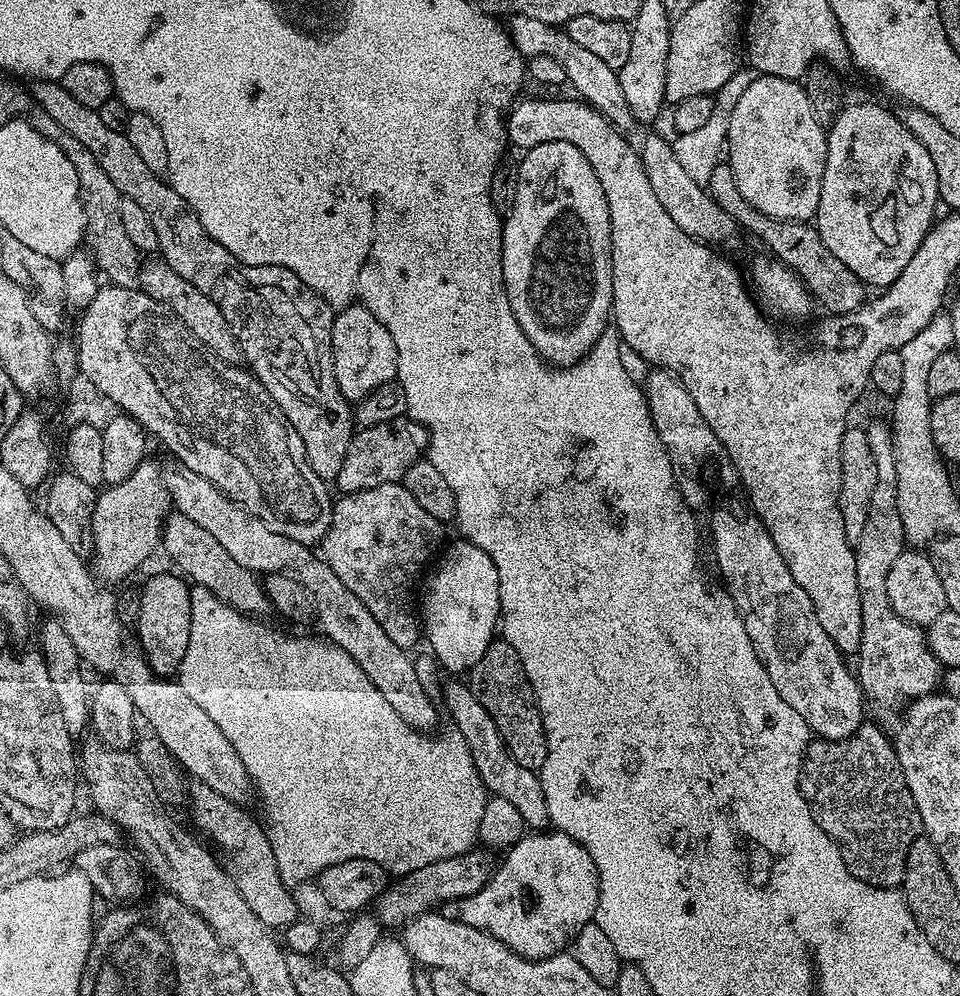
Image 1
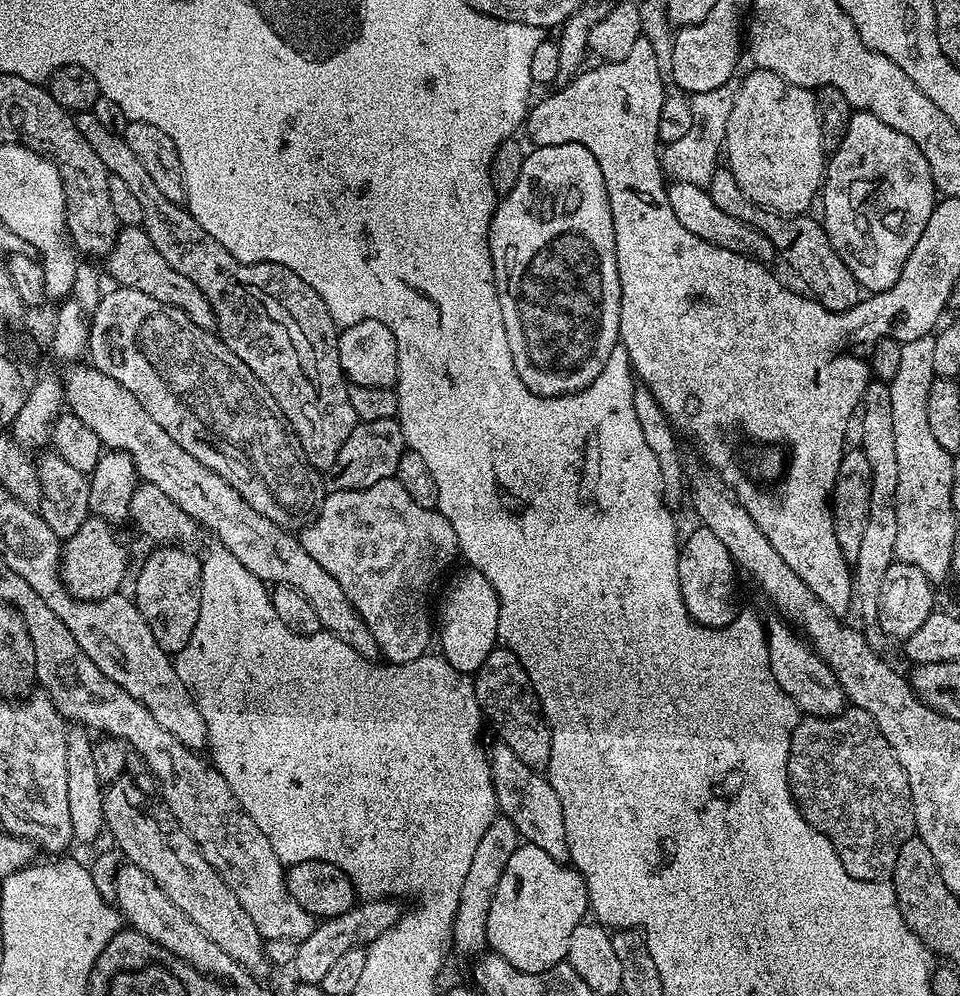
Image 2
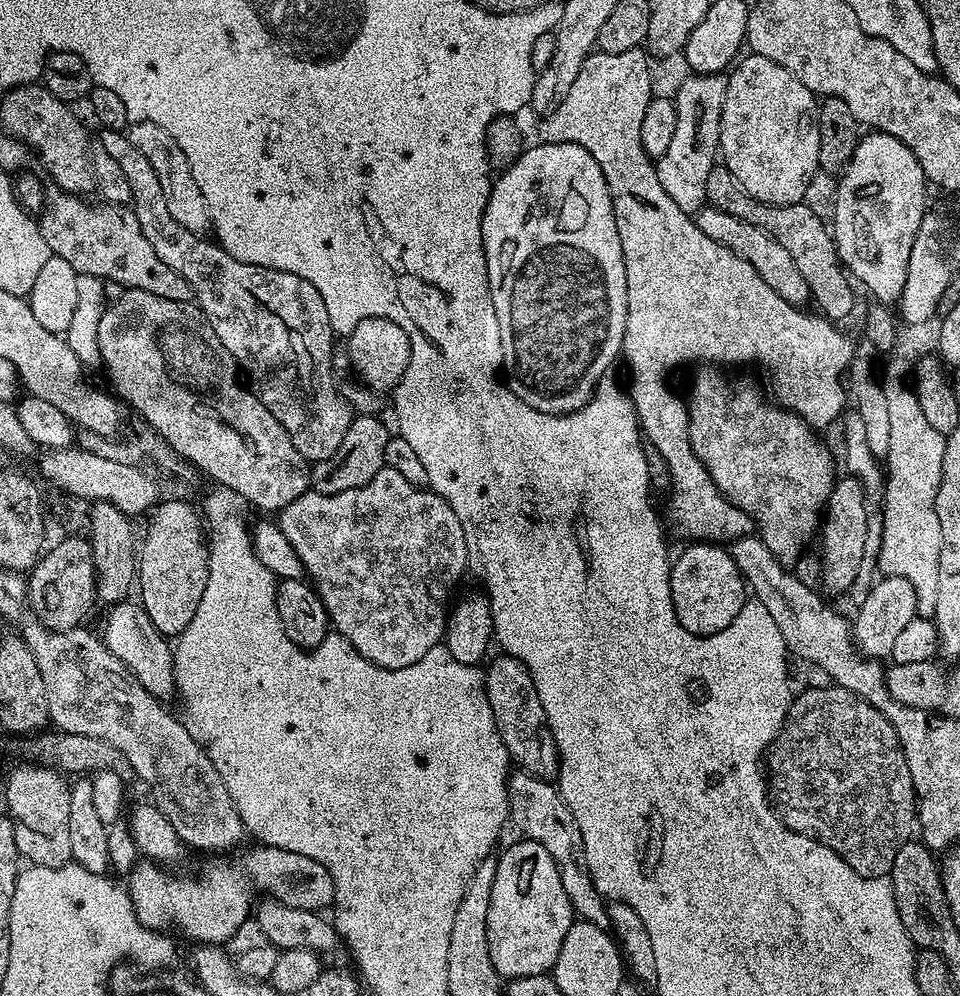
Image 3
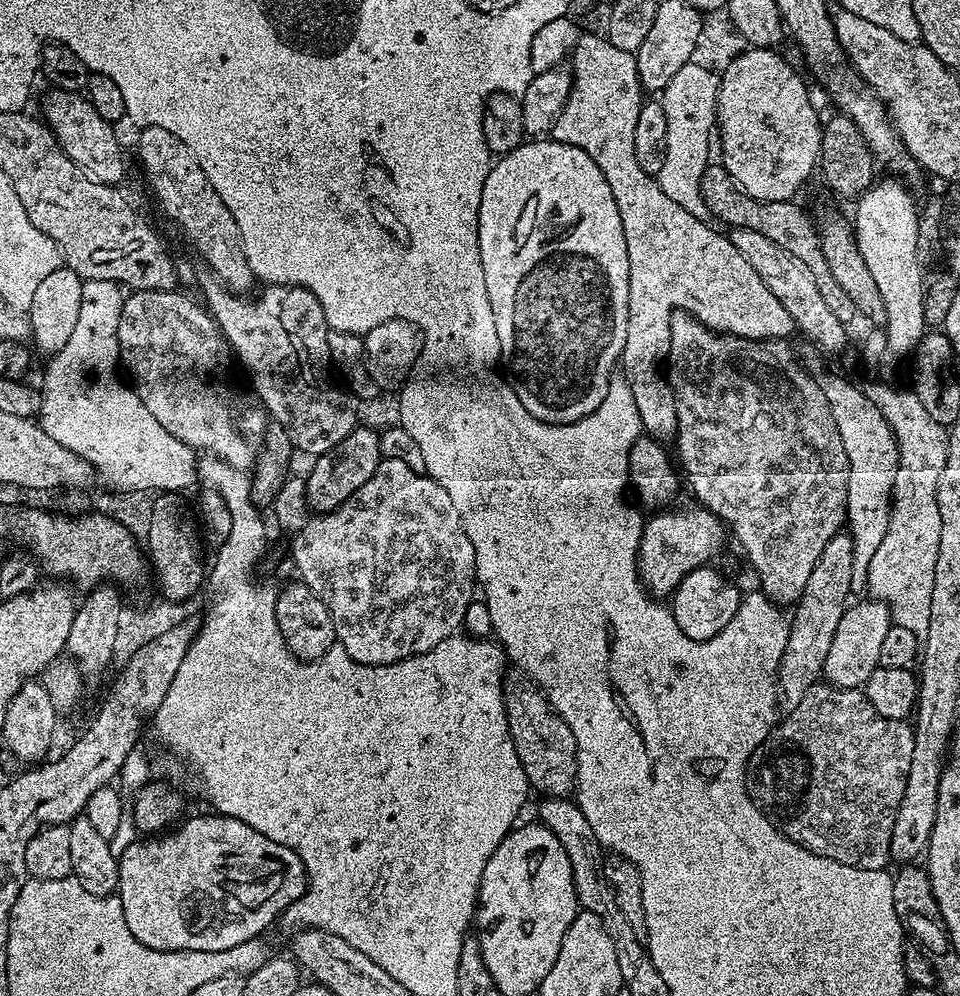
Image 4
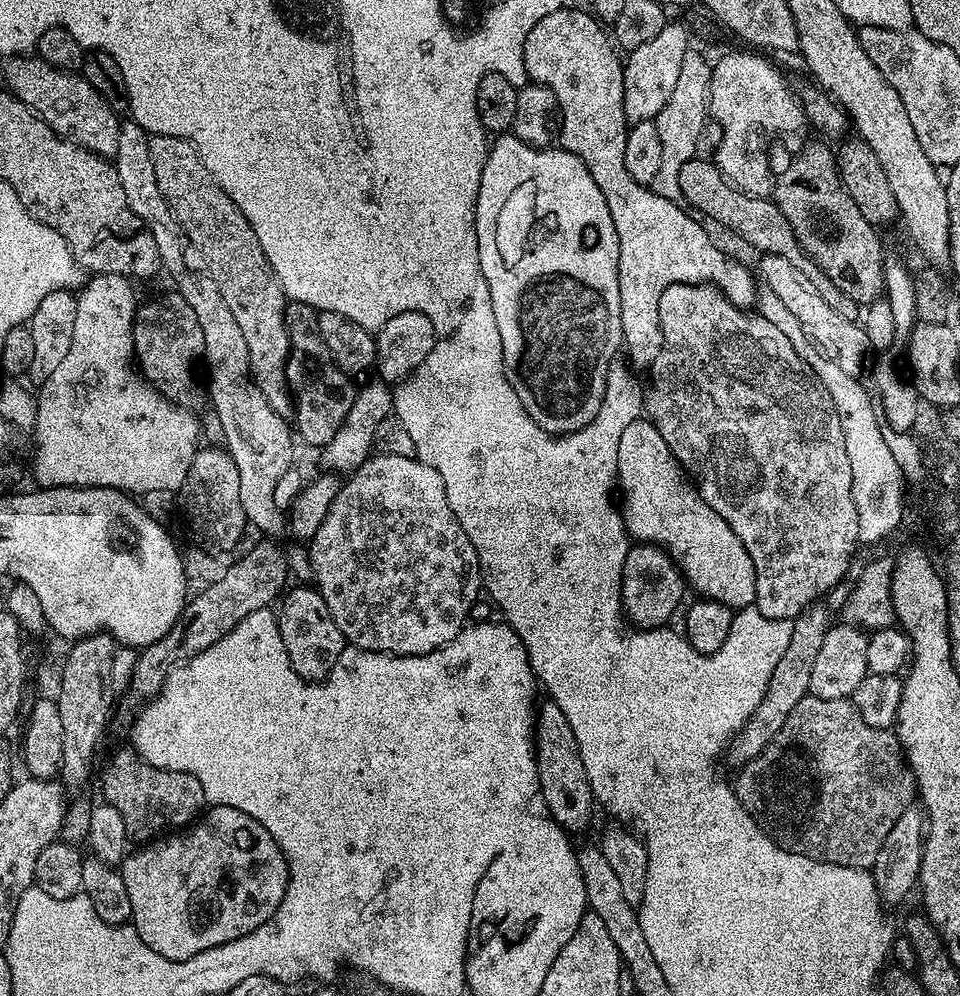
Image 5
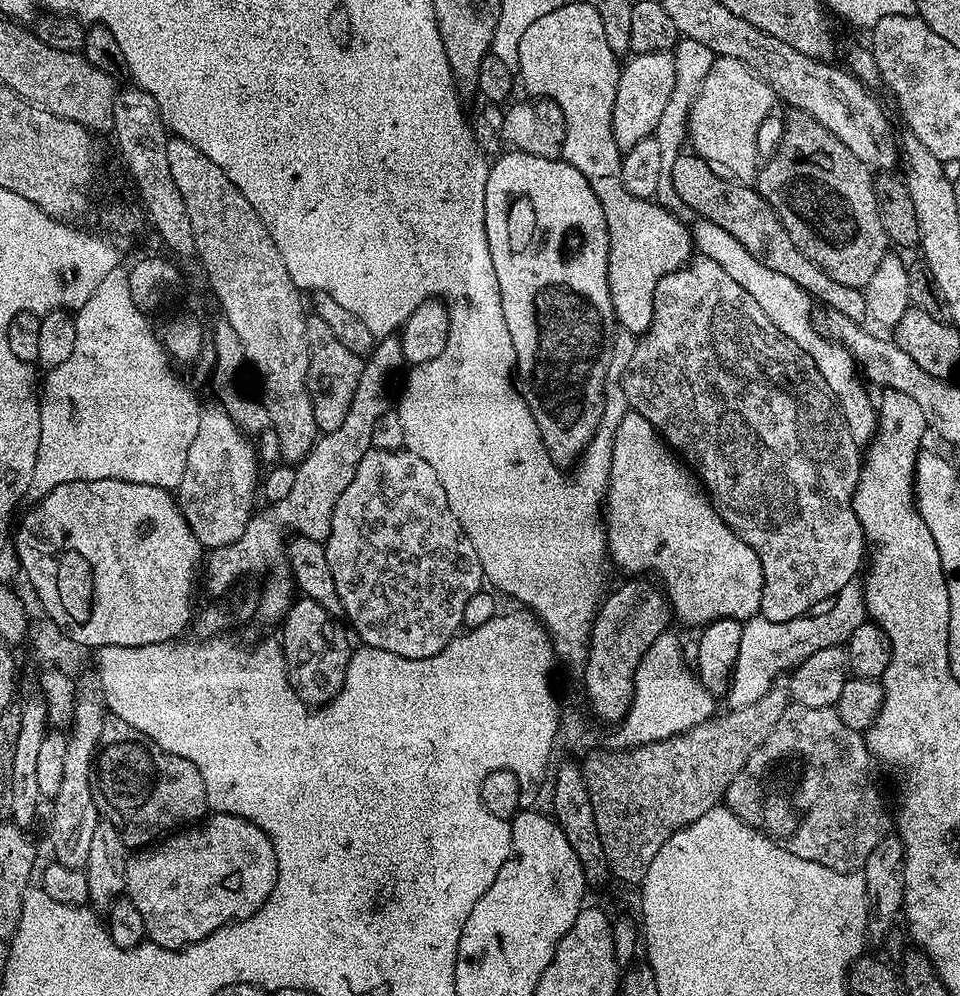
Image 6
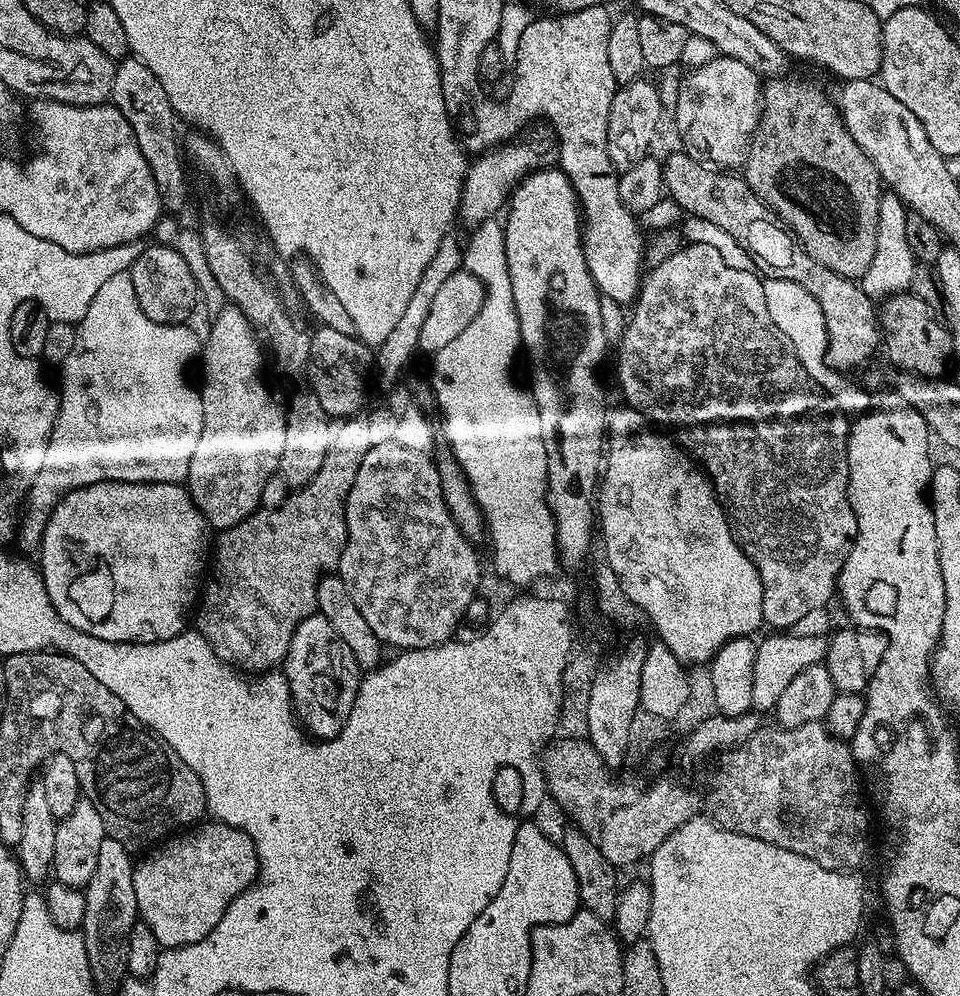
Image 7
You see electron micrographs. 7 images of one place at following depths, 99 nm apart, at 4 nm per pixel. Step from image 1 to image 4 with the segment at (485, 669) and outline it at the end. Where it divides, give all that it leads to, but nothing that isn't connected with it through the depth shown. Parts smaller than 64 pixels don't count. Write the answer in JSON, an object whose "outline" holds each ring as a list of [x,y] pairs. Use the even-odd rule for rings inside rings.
{"outline":[[[508,670],[502,681],[504,689],[504,709],[506,722],[510,730],[510,738],[514,742],[514,750],[518,750],[518,762],[522,762],[522,770],[526,770],[526,778],[533,789],[536,788],[544,798],[568,798],[576,790],[576,743],[570,726],[552,708],[542,689],[522,671]]]}

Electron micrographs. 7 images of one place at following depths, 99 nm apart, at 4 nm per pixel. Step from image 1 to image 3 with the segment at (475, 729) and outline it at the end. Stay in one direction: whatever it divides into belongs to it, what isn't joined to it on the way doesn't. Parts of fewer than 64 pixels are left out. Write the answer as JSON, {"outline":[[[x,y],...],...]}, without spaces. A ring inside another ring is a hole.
{"outline":[[[513,771],[508,777],[508,815],[511,827],[516,827],[523,839],[546,846],[546,854],[554,858],[573,913],[581,919],[589,920],[594,926],[611,929],[612,922],[608,917],[607,903],[598,894],[593,880],[583,866],[583,861],[577,857],[578,851],[582,850],[581,831],[578,830],[570,808],[560,797],[559,787],[555,783],[531,776],[526,771]]]}

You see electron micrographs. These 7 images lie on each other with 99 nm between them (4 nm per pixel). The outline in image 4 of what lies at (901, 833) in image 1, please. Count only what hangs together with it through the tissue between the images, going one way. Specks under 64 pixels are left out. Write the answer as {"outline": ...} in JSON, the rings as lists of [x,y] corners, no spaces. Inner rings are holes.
{"outline":[[[818,682],[802,694],[802,702],[794,706],[768,733],[759,748],[748,759],[748,772],[744,786],[760,812],[787,840],[801,844],[815,856],[825,856],[846,866],[858,866],[862,870],[887,869],[890,864],[890,834],[894,834],[894,818],[898,818],[898,806],[902,806],[902,794],[906,791],[906,778],[910,774],[910,758],[914,758],[914,728],[908,720],[882,718],[874,706],[864,697],[860,688],[836,688],[827,682]]]}

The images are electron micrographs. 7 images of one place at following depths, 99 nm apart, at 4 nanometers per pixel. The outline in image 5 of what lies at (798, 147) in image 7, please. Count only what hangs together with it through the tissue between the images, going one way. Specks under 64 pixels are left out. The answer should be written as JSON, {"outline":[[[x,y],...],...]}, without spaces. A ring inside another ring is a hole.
{"outline":[[[812,144],[802,149],[796,161],[781,176],[779,173],[771,199],[776,201],[778,210],[786,214],[786,222],[790,222],[790,230],[794,230],[802,250],[824,271],[826,278],[842,290],[842,294],[850,294],[850,298],[861,306],[870,305],[885,295],[886,254],[883,254],[876,234],[877,225],[862,218],[862,210],[854,206],[850,194],[840,183],[831,147]]]}

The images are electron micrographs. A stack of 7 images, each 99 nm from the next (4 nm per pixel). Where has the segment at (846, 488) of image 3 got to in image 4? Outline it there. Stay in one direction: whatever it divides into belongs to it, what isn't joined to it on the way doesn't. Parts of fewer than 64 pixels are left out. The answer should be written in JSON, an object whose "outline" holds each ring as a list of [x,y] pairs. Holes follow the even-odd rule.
{"outline":[[[841,530],[834,534],[834,538],[830,538],[822,550],[822,558],[814,562],[814,571],[806,582],[806,590],[802,590],[800,599],[794,605],[796,613],[790,616],[786,650],[776,671],[778,708],[781,713],[786,714],[798,706],[798,702],[802,702],[802,694],[806,694],[806,690],[821,679],[834,630],[838,630],[838,622],[842,622],[842,614],[850,603],[850,573],[853,567],[854,542],[847,531]]]}

